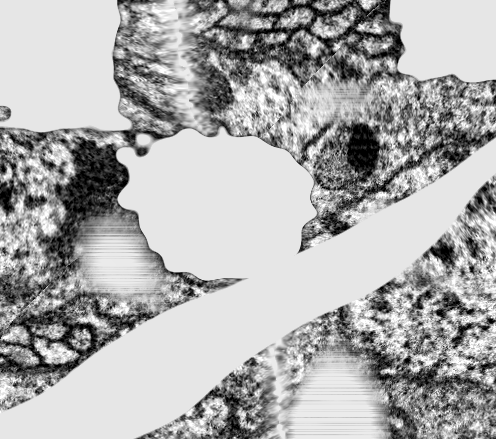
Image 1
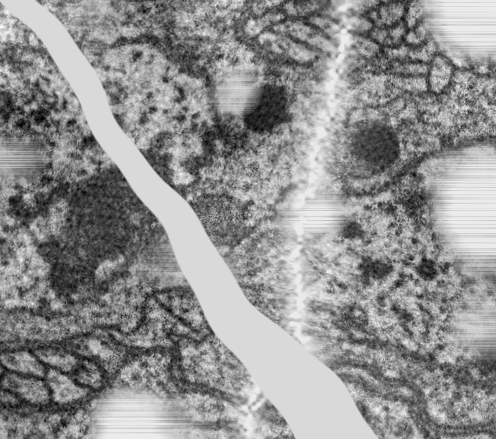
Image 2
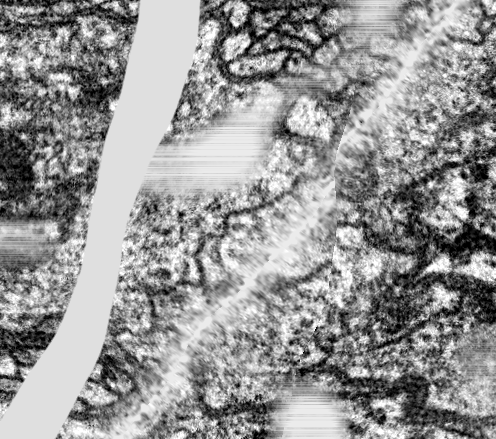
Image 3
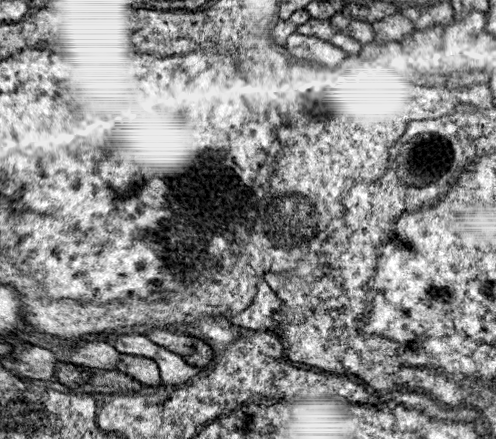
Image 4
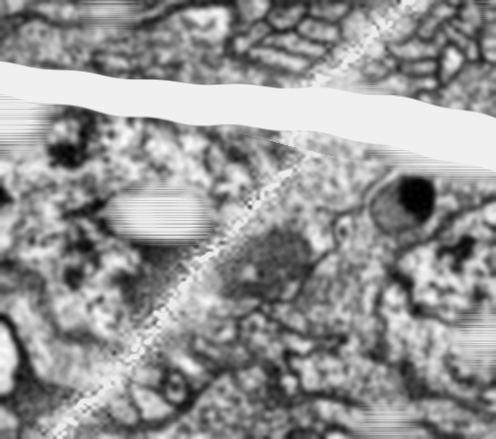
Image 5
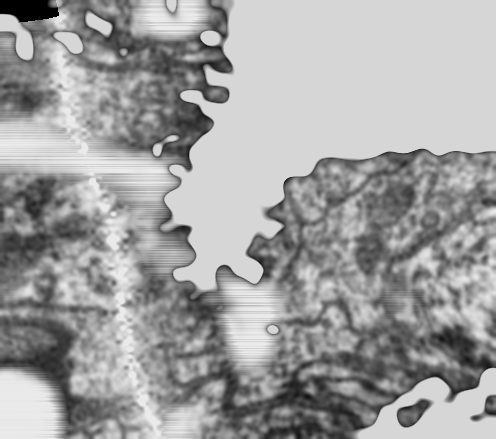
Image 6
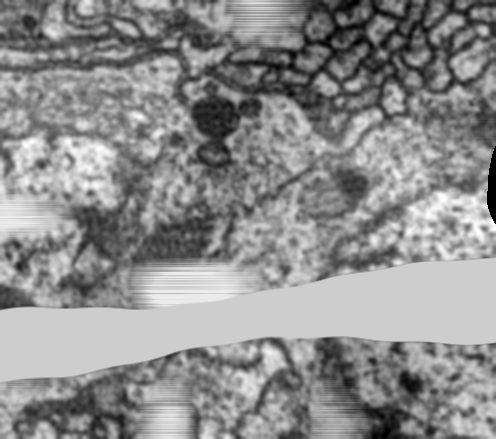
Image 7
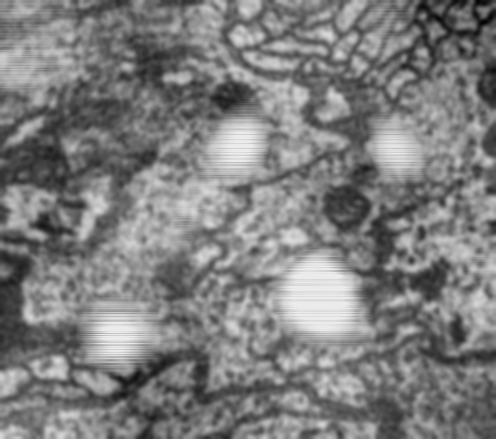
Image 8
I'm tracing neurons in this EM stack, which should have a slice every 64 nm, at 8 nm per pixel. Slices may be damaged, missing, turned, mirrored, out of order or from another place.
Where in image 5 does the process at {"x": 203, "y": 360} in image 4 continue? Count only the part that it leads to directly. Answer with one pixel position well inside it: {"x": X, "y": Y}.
{"x": 174, "y": 387}

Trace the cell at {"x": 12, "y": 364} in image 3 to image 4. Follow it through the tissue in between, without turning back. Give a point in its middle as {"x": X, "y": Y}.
{"x": 132, "y": 346}

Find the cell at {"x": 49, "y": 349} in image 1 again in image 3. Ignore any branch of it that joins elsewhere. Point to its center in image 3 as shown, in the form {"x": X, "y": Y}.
{"x": 97, "y": 395}

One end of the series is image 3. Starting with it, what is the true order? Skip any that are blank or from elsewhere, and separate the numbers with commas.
3, 8, 6, 7, 1, 5, 2, 4

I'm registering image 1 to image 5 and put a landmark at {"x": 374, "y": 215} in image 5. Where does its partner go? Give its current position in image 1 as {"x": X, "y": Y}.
{"x": 318, "y": 171}

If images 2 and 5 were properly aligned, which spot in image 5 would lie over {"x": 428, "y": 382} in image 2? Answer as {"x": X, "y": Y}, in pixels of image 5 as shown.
{"x": 481, "y": 434}

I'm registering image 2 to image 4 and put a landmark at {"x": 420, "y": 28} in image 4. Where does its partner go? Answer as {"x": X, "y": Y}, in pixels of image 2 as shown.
{"x": 384, "y": 5}

